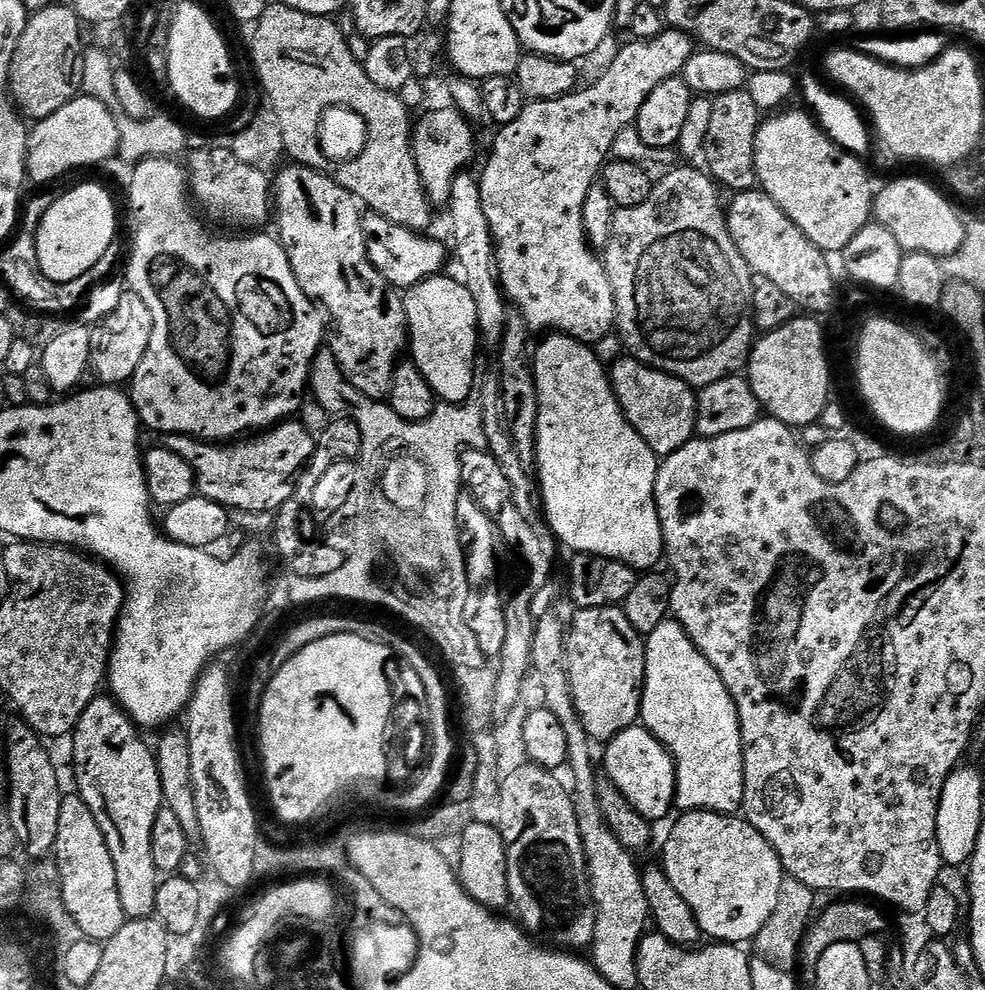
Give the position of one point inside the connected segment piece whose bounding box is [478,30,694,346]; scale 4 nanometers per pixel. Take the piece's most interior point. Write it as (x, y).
(542, 165)

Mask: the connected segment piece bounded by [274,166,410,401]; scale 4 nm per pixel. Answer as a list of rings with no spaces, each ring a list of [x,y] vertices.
[[[288,166],[292,168],[284,168],[277,176],[274,176],[274,224],[280,227],[278,231],[278,239],[281,246],[286,250],[286,258],[290,258],[290,270],[294,270],[294,278],[298,278],[298,286],[302,286],[310,299],[315,300],[317,305],[326,313],[327,319],[336,329],[331,329],[330,335],[327,337],[327,347],[334,354],[334,358],[340,363],[340,369],[344,371],[344,376],[350,383],[355,386],[363,396],[368,396],[372,400],[383,401],[387,397],[388,391],[392,388],[392,379],[396,377],[396,370],[401,363],[402,357],[405,355],[406,349],[410,344],[408,335],[408,315],[404,309],[404,297],[391,284],[386,282],[386,278],[382,278],[382,274],[378,274],[378,270],[370,262],[368,251],[366,250],[366,238],[364,237],[364,221],[362,219],[361,205],[350,194],[350,190],[346,190],[342,186],[338,186],[338,182],[331,175],[315,172],[312,168],[301,168],[299,166]]]

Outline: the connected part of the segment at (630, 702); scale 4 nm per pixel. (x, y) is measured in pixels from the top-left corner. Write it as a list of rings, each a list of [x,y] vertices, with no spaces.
[[[623,607],[582,608],[575,614],[577,616],[572,622],[570,620],[570,627],[567,629],[568,672],[572,681],[572,696],[578,718],[582,718],[582,726],[586,726],[586,734],[593,741],[607,742],[640,720],[640,707],[644,697],[646,640],[638,630],[634,630],[634,626],[630,626],[630,618],[626,618]]]

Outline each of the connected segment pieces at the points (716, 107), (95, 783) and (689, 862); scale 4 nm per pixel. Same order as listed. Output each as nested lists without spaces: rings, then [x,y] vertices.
[[[746,90],[724,92],[712,100],[710,130],[706,134],[703,159],[708,159],[707,171],[721,189],[729,193],[751,192],[757,187],[756,135],[762,123],[762,113],[756,97]]]
[[[108,694],[97,696],[95,700],[90,702],[90,706],[86,706],[82,718],[76,724],[74,733],[74,741],[76,740],[76,784],[80,787],[77,788],[78,794],[84,799],[86,806],[90,806],[90,810],[98,822],[98,826],[106,838],[106,846],[110,850],[110,856],[114,858],[114,874],[118,878],[118,896],[122,898],[122,910],[128,920],[147,920],[155,913],[156,895],[159,892],[162,881],[162,873],[154,866],[154,850],[150,846],[150,840],[154,834],[154,820],[158,818],[160,809],[165,807],[164,795],[162,794],[162,782],[160,781],[158,766],[156,765],[156,753],[150,747],[150,744],[147,744],[140,735],[142,735],[141,729],[133,722],[131,716]]]
[[[697,810],[684,812],[681,817],[664,844],[662,861],[665,874],[670,878],[670,882],[674,882],[674,890],[678,890],[682,898],[686,898],[686,906],[690,906],[705,937],[712,936],[708,938],[737,946],[743,945],[743,940],[755,941],[756,936],[775,914],[786,879],[778,854],[770,846],[770,842],[762,838],[758,829],[739,815]]]

